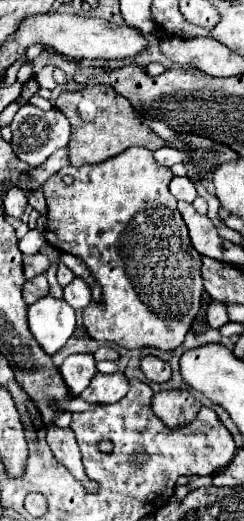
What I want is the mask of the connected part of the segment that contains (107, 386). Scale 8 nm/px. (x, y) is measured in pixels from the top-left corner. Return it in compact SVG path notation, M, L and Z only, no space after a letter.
M120 372L96 374L90 386L82 392L82 400L90 404L114 404L128 392L128 378Z

